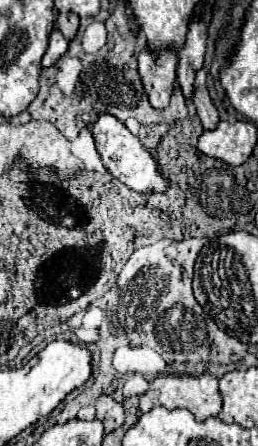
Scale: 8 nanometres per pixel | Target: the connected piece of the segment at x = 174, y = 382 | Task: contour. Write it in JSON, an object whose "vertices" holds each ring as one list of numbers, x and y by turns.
{"vertices":[[169,373,169,375,159,375,157,379,151,381,147,393,139,397,141,411,147,413,153,407,161,405,165,409,189,409,197,421,205,421,207,417,215,417,221,409,221,395,217,387,217,377,211,373,199,373,199,375,185,375,185,373]]}

